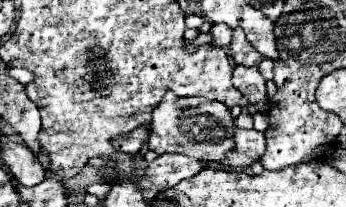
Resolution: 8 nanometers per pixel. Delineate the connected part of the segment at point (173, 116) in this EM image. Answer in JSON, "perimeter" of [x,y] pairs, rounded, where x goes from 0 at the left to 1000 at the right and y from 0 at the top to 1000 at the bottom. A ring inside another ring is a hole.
{"perimeter":[[[494,430],[477,440],[465,498],[442,527],[436,614],[517,614],[517,739],[564,768],[633,787],[679,720],[685,604],[662,517],[633,488],[598,488],[592,469],[512,469]]]}

